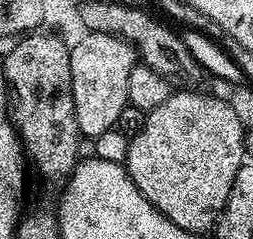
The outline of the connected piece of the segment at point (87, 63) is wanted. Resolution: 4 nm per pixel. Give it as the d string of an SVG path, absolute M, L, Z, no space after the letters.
M89 32L80 45L70 48L72 65L72 97L76 105L78 130L87 140L105 131L113 131L119 126L127 110L128 73L132 73L136 62L136 52L131 43L125 43L115 35Z

